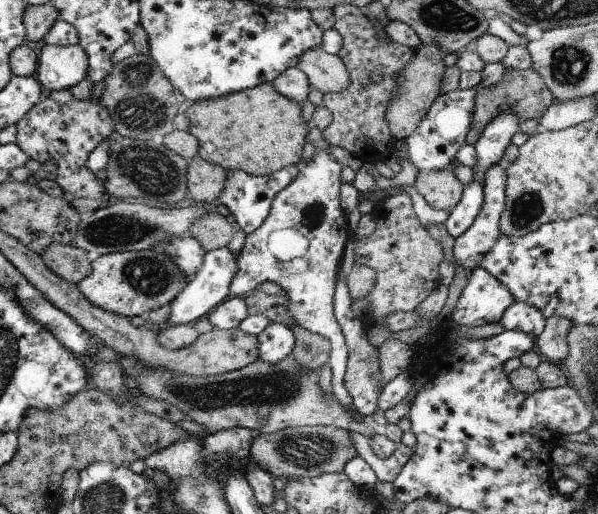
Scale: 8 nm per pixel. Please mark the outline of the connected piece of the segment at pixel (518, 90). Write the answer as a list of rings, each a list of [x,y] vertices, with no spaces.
[[[531,67],[524,70],[505,70],[501,79],[490,89],[477,86],[475,88],[475,96],[473,101],[472,123],[466,133],[465,143],[473,146],[480,133],[482,133],[483,126],[492,119],[493,115],[498,111],[510,109],[518,115],[518,119],[534,118],[538,119],[546,108],[552,103],[553,95],[546,87],[542,77],[534,71]]]

